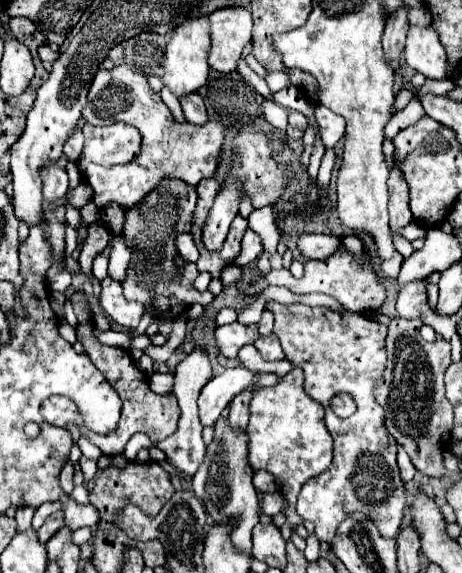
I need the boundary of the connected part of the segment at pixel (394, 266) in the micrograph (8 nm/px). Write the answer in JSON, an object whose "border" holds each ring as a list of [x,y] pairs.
{"border":[[[396,252],[388,262],[382,262],[382,272],[386,278],[396,278],[396,274],[400,272],[400,266],[402,266],[404,258],[400,252]]]}

